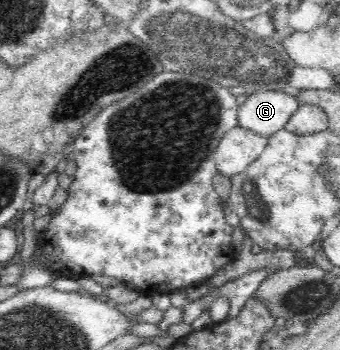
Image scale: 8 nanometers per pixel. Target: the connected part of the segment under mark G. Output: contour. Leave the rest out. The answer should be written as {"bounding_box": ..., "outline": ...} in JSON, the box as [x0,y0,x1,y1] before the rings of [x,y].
{"bounding_box":[237,90,298,138],"outline":[[[251,90],[245,103],[239,106],[237,125],[269,138],[285,127],[298,107],[298,99],[283,91]]]}

